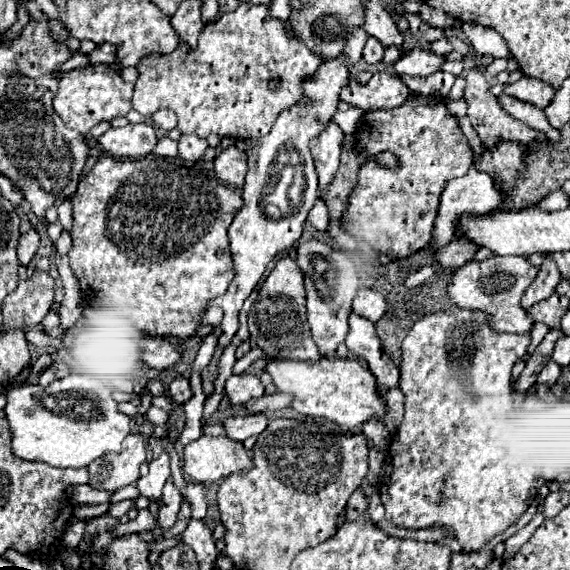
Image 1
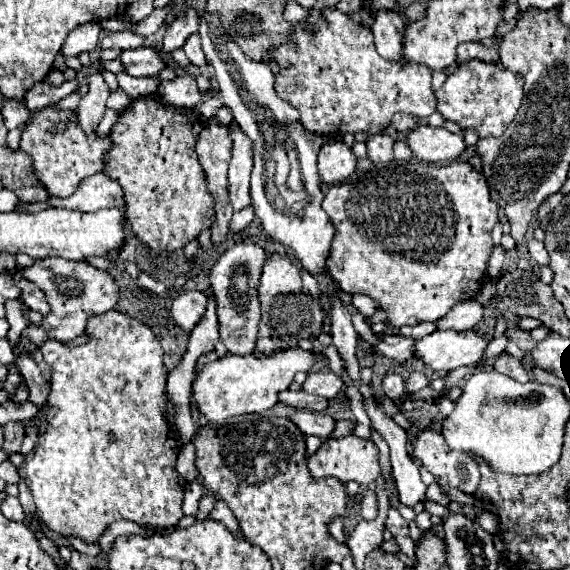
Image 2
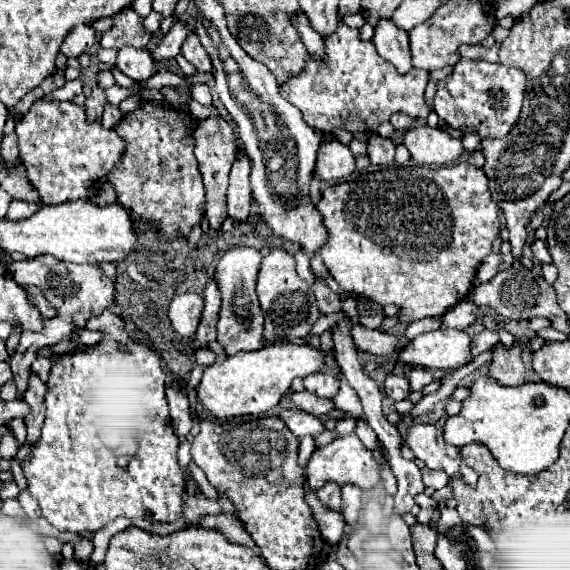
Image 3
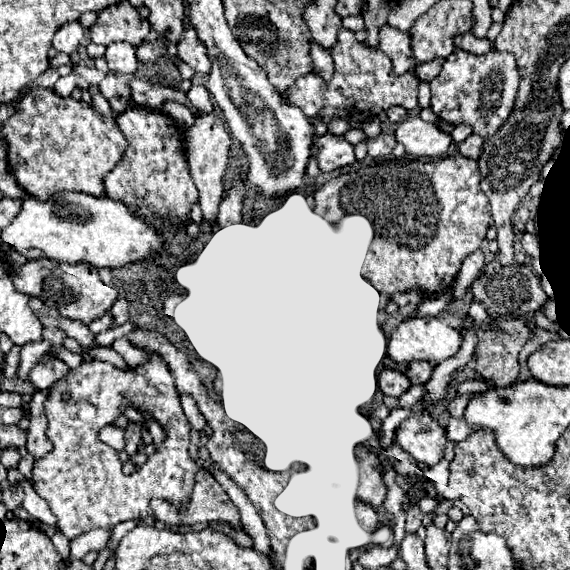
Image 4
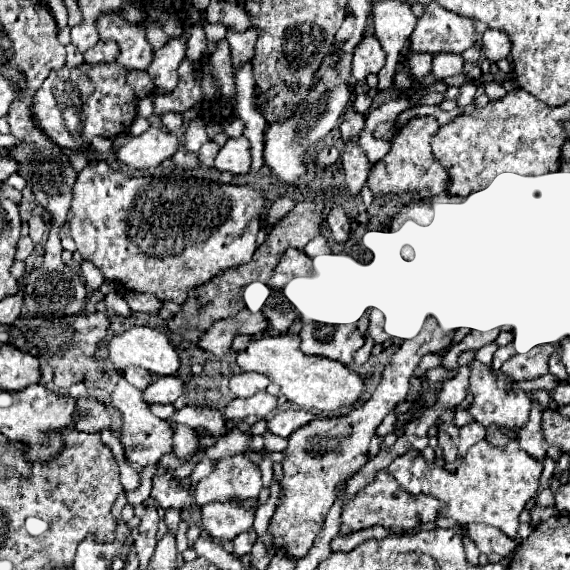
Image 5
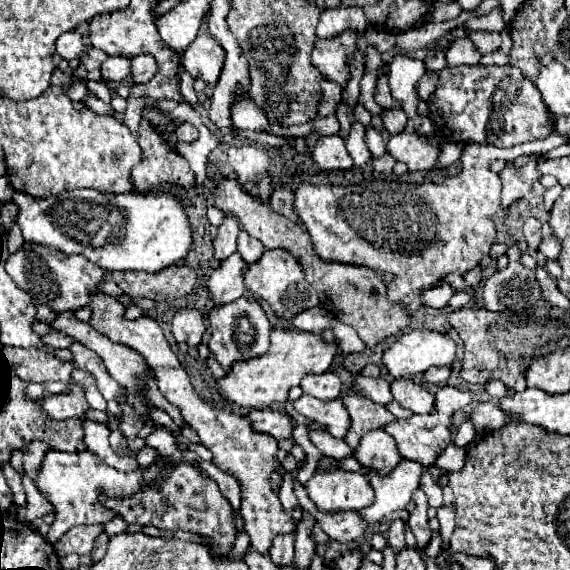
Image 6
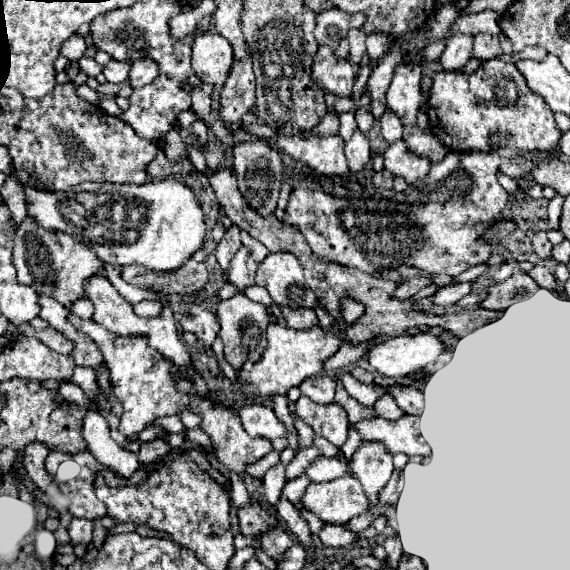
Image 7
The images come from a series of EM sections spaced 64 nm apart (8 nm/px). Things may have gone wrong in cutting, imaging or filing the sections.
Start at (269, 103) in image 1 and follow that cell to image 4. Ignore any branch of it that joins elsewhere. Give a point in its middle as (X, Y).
(364, 85)

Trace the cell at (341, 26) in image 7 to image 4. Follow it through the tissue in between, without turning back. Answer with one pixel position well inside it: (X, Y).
(353, 4)

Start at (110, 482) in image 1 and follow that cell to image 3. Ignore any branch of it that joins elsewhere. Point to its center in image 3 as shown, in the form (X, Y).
(429, 444)

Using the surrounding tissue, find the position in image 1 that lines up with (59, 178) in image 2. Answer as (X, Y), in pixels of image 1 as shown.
(511, 178)

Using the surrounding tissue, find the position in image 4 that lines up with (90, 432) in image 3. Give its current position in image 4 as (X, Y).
(97, 435)

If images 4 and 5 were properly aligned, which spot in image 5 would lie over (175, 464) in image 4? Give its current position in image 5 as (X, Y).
(408, 466)

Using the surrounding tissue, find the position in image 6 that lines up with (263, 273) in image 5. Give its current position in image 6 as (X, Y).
(306, 273)

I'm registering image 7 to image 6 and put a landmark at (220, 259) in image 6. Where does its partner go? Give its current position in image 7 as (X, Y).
(227, 256)

